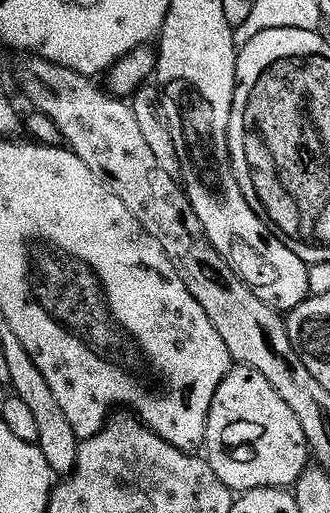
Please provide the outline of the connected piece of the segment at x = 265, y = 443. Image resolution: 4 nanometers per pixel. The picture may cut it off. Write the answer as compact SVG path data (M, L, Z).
M239 363L229 368L228 374L214 391L204 428L202 453L214 475L218 475L225 487L233 491L291 486L299 479L310 461L308 440L294 411L290 411L290 407L282 403L282 395L278 395L278 391L270 387L262 371L254 371L254 367Z

